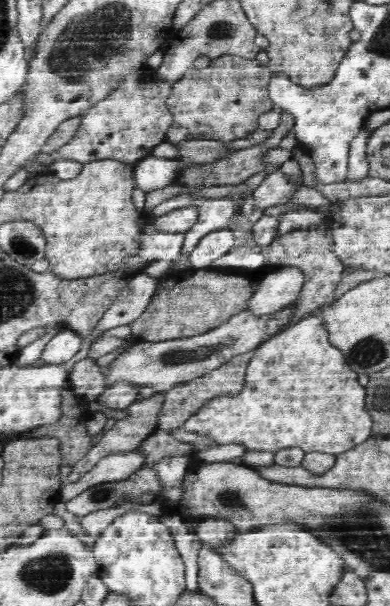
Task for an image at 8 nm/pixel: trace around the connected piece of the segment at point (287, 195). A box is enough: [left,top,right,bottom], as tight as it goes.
[254,168,301,211]

